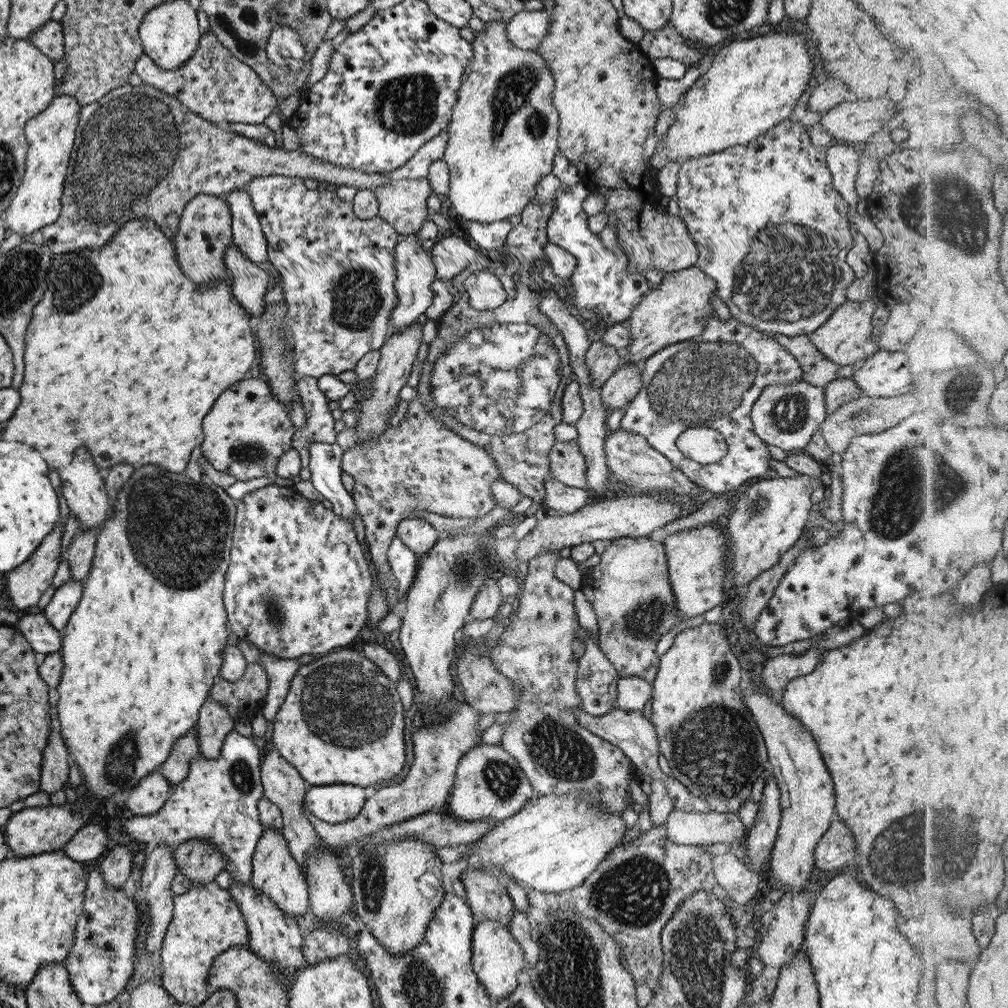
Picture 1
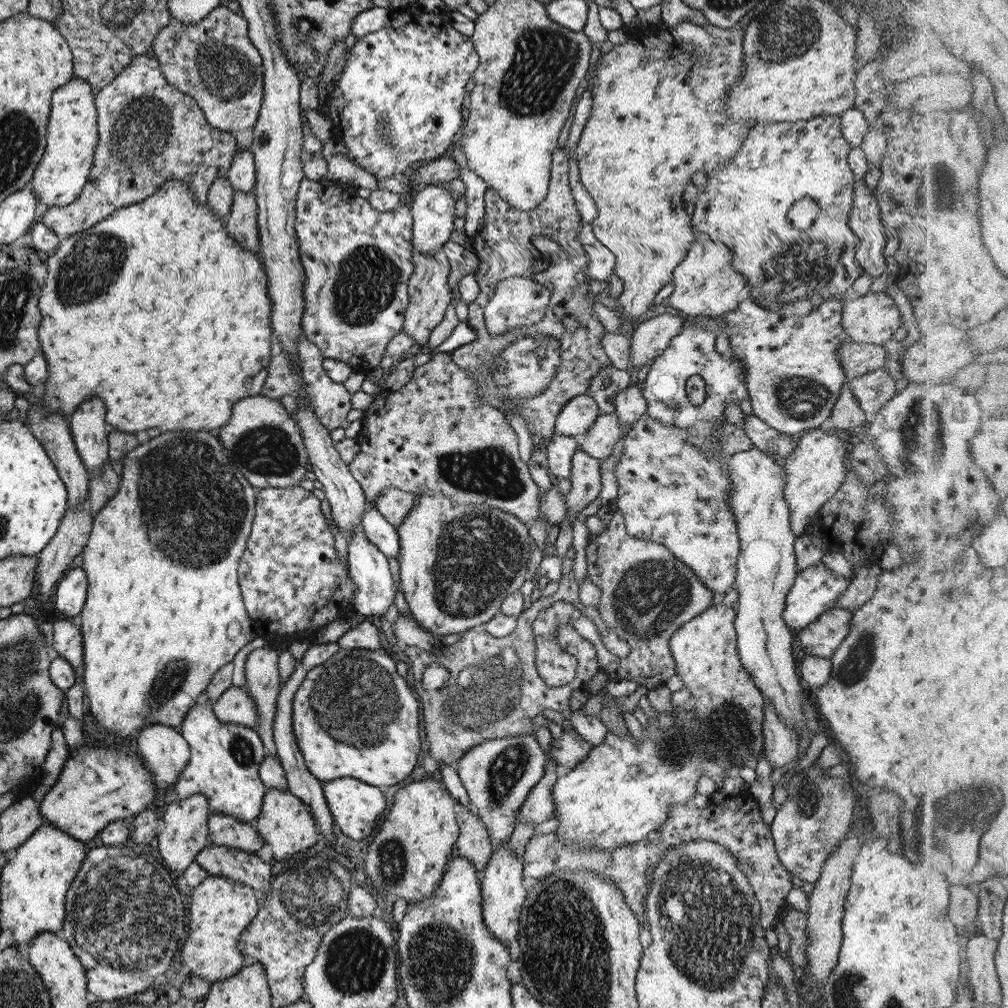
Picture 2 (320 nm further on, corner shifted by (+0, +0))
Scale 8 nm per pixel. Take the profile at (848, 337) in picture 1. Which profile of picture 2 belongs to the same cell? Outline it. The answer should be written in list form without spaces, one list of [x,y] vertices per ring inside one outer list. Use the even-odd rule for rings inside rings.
[[[865,293],[860,297],[848,294],[841,324],[849,343],[881,345],[899,328],[900,314],[892,300],[883,294]]]

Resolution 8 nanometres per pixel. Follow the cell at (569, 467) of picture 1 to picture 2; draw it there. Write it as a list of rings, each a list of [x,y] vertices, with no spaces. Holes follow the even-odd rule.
[[[615,411],[611,414],[600,414],[593,425],[577,439],[577,447],[599,462],[610,456],[613,444],[623,435],[617,426]]]

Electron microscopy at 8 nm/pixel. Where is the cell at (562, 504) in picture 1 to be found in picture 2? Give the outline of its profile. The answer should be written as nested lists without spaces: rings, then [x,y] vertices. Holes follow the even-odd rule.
[[[551,435],[543,450],[546,453],[549,474],[555,478],[569,478],[570,460],[576,451],[577,439],[565,435]]]

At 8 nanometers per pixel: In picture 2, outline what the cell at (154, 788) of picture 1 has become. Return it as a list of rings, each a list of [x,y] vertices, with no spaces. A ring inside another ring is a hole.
[[[147,724],[138,729],[134,744],[135,752],[151,771],[159,793],[175,784],[190,755],[187,741],[180,732],[166,724]]]

